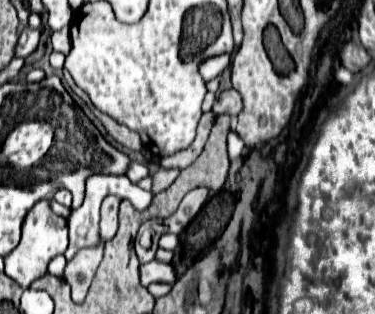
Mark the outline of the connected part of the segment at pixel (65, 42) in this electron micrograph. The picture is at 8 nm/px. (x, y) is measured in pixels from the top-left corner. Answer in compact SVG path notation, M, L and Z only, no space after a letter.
M64 27L64 29L60 29L60 31L54 31L50 39L52 39L54 51L60 51L60 53L64 53L64 55L70 53L72 41L70 41L70 29L68 29L68 27Z

